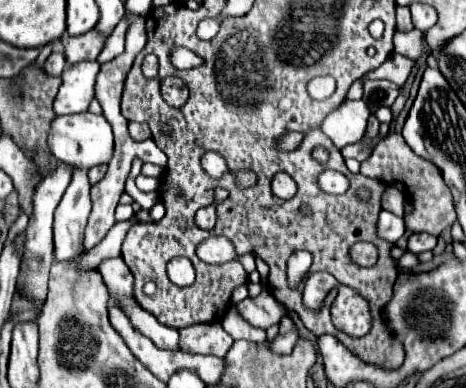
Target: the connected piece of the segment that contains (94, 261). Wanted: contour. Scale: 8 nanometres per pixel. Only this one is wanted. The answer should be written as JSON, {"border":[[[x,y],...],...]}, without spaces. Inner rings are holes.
{"border":[[[136,216],[126,222],[116,222],[110,228],[110,232],[106,234],[106,238],[92,248],[84,258],[80,258],[80,266],[82,268],[97,268],[103,260],[119,256],[122,240],[124,240],[126,232],[130,230],[130,226],[136,222],[138,222]]]}

